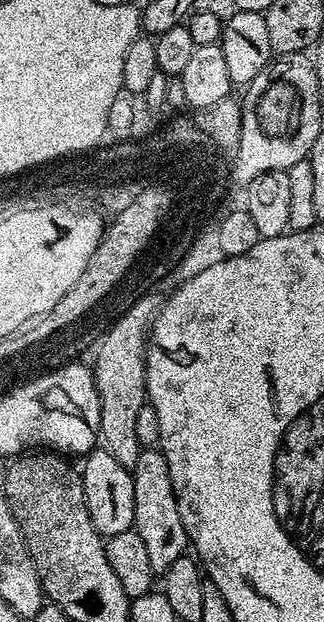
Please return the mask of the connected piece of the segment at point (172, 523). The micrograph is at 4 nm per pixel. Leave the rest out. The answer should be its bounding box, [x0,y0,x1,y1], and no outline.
[131,446,188,574]

